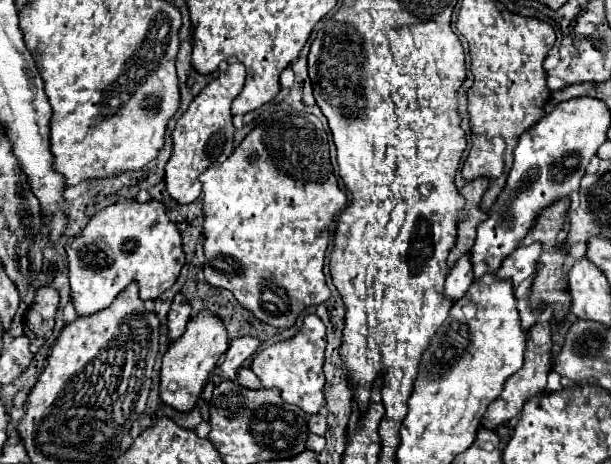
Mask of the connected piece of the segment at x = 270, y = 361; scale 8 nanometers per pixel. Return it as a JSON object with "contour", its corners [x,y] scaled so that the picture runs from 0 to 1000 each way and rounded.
{"contour":[[[507,677],[498,685],[491,716],[465,737],[445,741],[432,750],[412,776],[412,802],[429,819],[432,836],[455,836],[462,845],[462,862],[484,871],[501,892],[520,892],[534,875],[530,858],[530,754],[534,754],[534,703],[520,681]]]}

